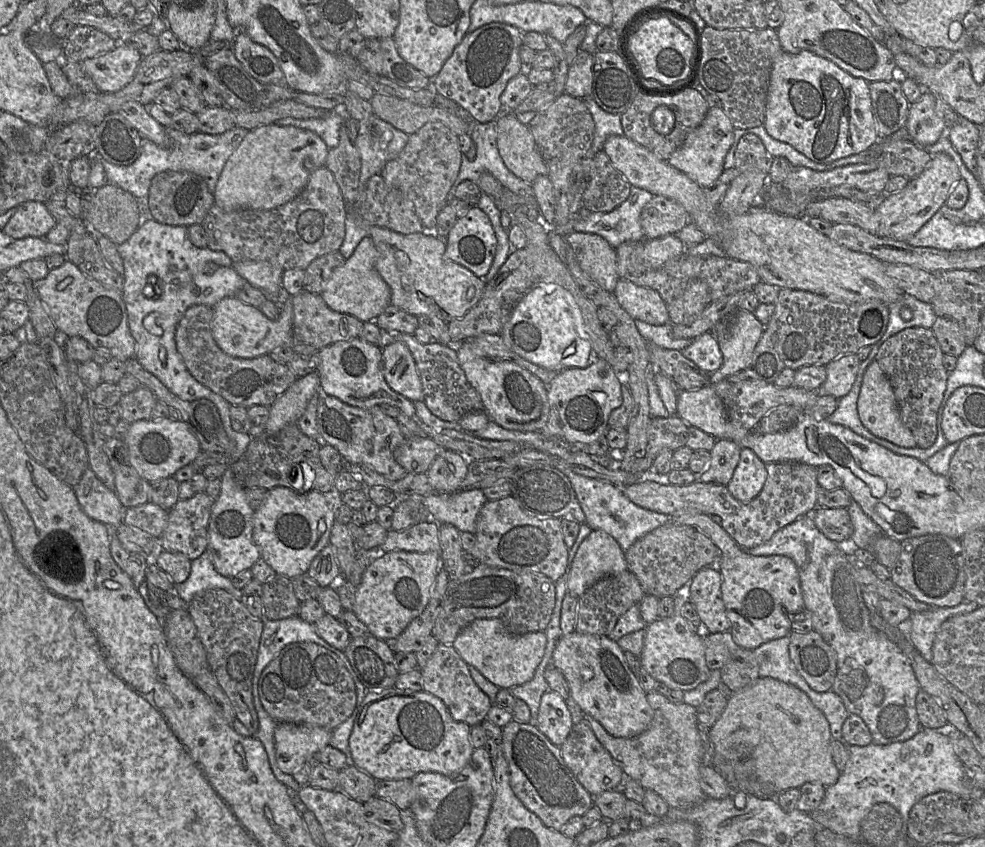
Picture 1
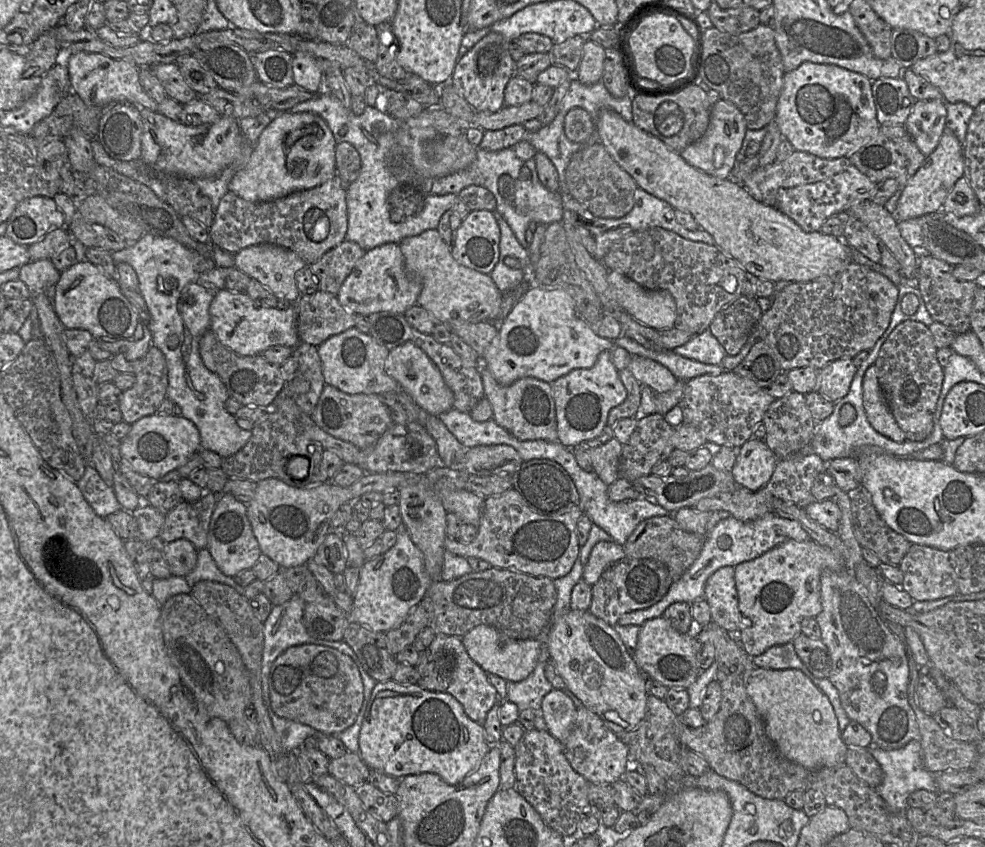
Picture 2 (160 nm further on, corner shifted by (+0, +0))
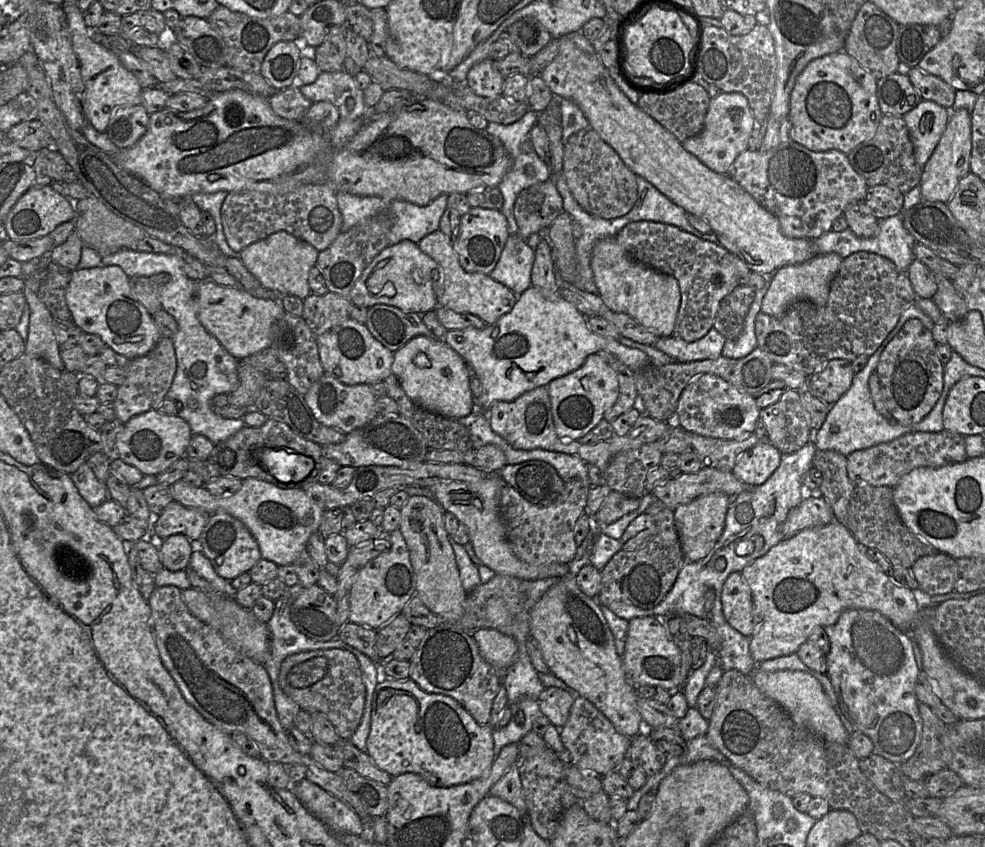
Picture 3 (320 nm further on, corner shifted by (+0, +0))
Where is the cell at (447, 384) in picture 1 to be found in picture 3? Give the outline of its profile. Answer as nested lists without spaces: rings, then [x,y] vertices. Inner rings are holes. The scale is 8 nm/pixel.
[[[377,304],[368,309],[366,326],[371,334],[392,352],[396,352],[417,336],[437,338],[422,321],[422,315]]]

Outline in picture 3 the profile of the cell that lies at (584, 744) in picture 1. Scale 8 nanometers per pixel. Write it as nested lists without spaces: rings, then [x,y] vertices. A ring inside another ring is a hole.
[[[583,697],[575,699],[566,724],[560,729],[561,741],[570,755],[570,764],[581,771],[595,771],[604,776],[618,770],[629,755],[632,738],[618,733],[611,721],[593,703]]]

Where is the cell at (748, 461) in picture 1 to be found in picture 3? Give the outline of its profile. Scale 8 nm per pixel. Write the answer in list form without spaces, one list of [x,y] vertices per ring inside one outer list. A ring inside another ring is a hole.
[[[760,441],[739,456],[731,472],[747,486],[762,485],[779,467],[781,455],[768,441]]]

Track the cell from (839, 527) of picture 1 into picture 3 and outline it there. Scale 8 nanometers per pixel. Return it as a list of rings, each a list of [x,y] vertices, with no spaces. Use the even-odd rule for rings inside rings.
[[[812,492],[811,497],[803,499],[789,511],[781,525],[781,532],[784,538],[789,538],[802,530],[824,526],[833,520],[834,514],[829,503],[818,492]]]

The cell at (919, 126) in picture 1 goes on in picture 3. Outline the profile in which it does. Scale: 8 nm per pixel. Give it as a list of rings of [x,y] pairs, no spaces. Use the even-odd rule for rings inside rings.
[[[924,100],[902,117],[909,130],[918,165],[923,168],[945,132],[951,111]]]

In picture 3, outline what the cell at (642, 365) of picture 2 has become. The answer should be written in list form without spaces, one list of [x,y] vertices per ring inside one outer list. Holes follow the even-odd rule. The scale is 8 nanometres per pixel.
[[[533,285],[518,296],[513,309],[495,324],[486,325],[482,329],[448,330],[444,340],[461,355],[468,367],[473,369],[480,379],[482,393],[476,400],[476,406],[480,406],[482,409],[489,409],[496,401],[514,401],[530,390],[547,386],[552,380],[580,368],[589,355],[600,350],[612,353],[633,372],[651,364],[650,358],[645,352],[624,346],[619,340],[605,338],[592,332],[587,325],[586,316],[581,314],[572,303],[563,299],[560,294],[557,300],[551,301],[544,297],[541,288]]]

